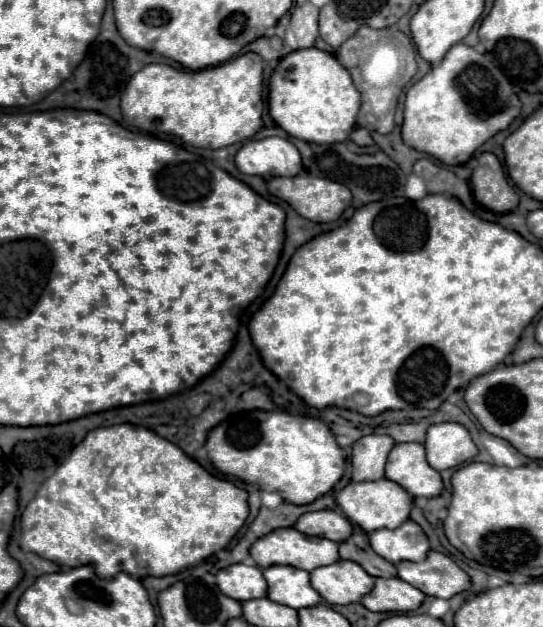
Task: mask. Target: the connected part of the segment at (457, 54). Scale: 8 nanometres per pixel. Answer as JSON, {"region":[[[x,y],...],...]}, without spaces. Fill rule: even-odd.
{"region":[[[455,44],[441,64],[415,82],[405,98],[403,142],[447,166],[465,164],[473,152],[505,130],[521,112],[521,102],[507,76],[467,44]]]}

